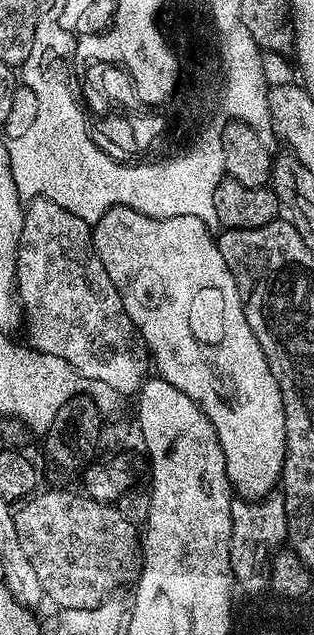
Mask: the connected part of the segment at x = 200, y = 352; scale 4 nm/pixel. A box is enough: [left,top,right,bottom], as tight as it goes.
[92,206,288,500]

